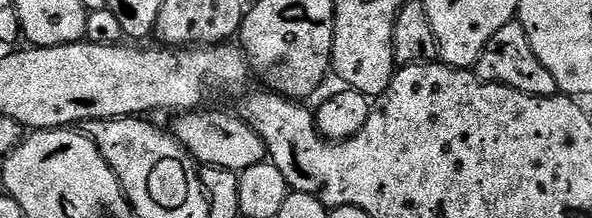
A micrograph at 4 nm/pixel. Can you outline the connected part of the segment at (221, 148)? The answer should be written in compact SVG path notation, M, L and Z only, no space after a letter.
M197 109L181 114L174 128L176 140L190 152L197 164L205 167L221 167L239 173L250 169L250 165L265 162L268 154L266 145L262 137L258 137L258 133L250 129L250 125L237 119L235 114L223 115L220 111L208 110Z

